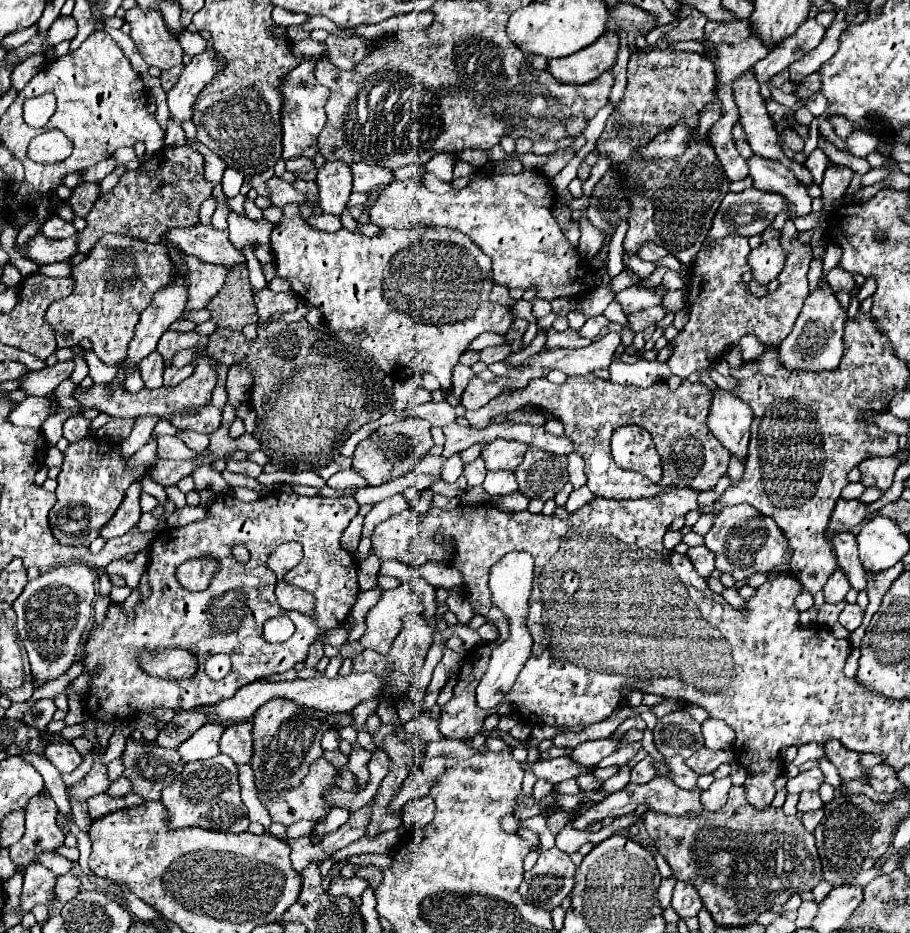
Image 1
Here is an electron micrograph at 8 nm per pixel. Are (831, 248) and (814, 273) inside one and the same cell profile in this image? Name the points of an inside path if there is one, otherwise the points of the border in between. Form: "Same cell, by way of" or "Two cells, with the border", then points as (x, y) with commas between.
Two cells, with the border (821, 279), (823, 272), (822, 258)

